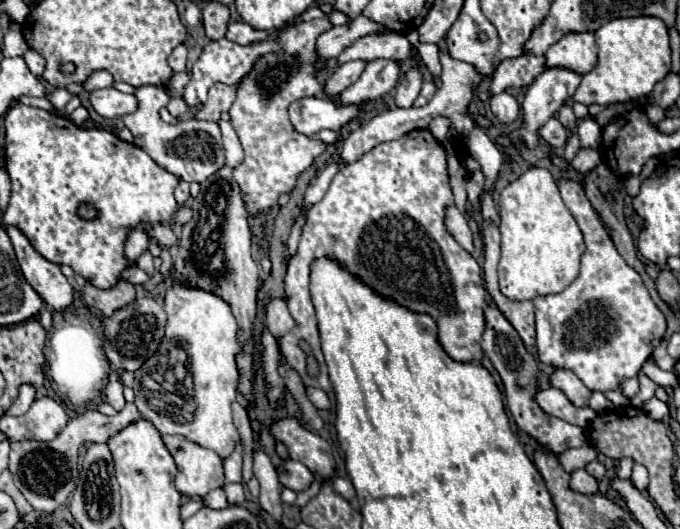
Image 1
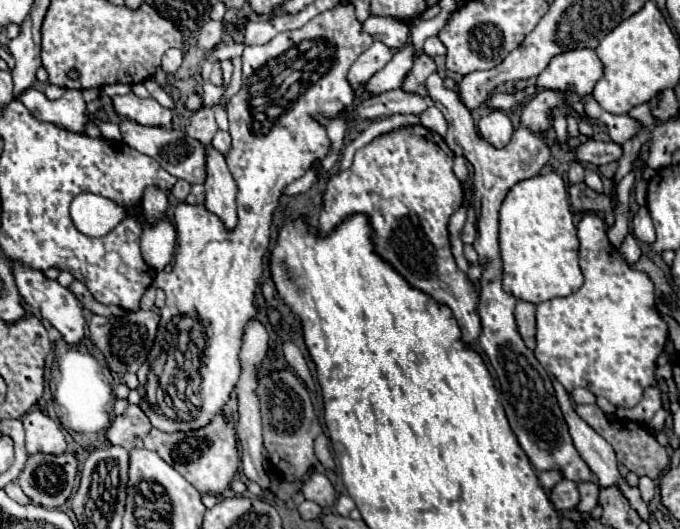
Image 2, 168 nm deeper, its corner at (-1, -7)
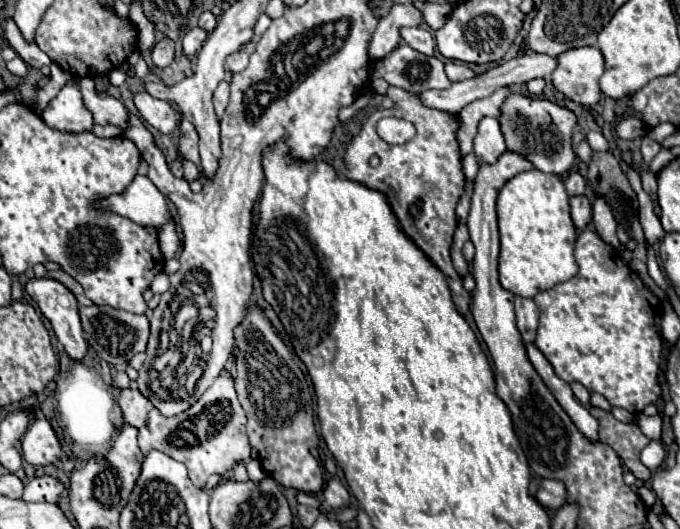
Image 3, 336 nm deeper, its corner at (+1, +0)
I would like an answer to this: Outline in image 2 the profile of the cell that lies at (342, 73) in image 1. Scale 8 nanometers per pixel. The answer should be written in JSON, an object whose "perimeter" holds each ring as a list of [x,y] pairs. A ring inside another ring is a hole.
{"perimeter":[[[376,41],[370,49],[366,49],[350,67],[348,71],[348,83],[352,85],[352,89],[358,89],[362,83],[366,83],[374,73],[378,73],[378,69],[382,69],[382,65],[386,65],[392,57],[390,47],[382,45],[380,41]]]}

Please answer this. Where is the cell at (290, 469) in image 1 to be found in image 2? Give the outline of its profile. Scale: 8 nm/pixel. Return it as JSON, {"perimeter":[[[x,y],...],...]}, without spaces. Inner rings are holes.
{"perimeter":[[[312,473],[312,475],[302,483],[300,493],[302,493],[306,499],[318,503],[318,505],[324,507],[324,509],[332,507],[332,505],[334,505],[334,497],[336,497],[332,483],[330,483],[324,475],[320,475],[320,473]]]}

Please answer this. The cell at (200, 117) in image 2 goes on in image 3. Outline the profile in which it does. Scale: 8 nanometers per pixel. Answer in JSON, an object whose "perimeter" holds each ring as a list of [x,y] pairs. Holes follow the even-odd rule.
{"perimeter":[[[180,122],[180,140],[178,140],[178,152],[184,160],[194,162],[200,166],[200,156],[198,156],[198,134],[192,130],[190,122]]]}

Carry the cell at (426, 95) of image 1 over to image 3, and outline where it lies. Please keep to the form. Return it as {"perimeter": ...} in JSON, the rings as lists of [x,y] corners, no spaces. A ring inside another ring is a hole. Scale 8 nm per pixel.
{"perimeter":[[[448,60],[444,68],[446,68],[446,76],[450,78],[450,82],[460,82],[460,80],[468,80],[468,78],[478,76],[472,68],[468,68],[460,62],[452,62],[452,60]]]}

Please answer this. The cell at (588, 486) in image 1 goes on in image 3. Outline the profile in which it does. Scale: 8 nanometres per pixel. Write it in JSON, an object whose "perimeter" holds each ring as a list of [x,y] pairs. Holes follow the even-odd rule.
{"perimeter":[[[540,480],[536,500],[548,510],[558,510],[566,502],[566,488],[558,480]]]}

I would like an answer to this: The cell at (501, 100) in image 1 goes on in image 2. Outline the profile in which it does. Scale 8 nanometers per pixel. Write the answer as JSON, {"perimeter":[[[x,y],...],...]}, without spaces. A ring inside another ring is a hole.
{"perimeter":[[[494,109],[494,111],[490,111],[488,115],[484,115],[480,119],[478,131],[494,147],[502,147],[502,145],[506,145],[510,141],[512,133],[514,133],[514,127],[512,127],[510,117],[504,111]]]}

